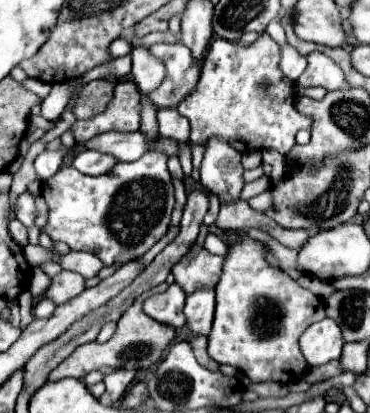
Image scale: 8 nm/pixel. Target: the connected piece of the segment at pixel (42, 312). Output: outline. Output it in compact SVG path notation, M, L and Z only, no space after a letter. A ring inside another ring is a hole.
M40 298L38 304L36 304L36 308L34 308L34 316L36 318L50 318L52 312L54 312L54 308L56 308L56 304L52 300Z

